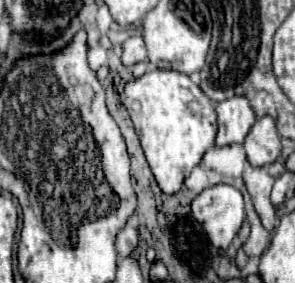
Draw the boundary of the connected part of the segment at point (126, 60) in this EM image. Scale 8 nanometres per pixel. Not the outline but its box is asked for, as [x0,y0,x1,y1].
[122,35,146,67]

